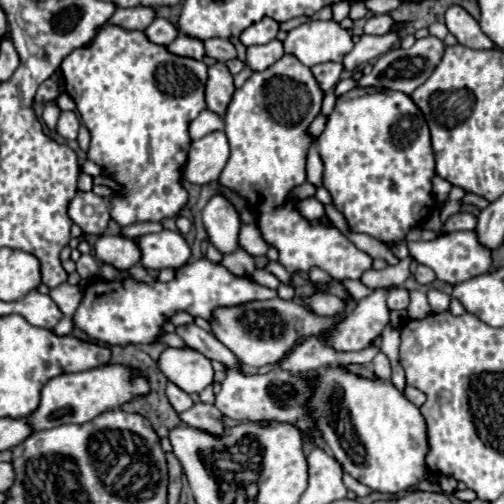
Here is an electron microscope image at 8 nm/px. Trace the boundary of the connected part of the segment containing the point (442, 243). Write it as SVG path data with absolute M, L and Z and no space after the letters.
M456 231L456 233L440 235L434 241L424 241L424 243L414 243L412 241L412 243L408 243L408 249L410 249L410 255L418 263L434 269L436 279L446 281L450 285L456 285L460 281L468 281L468 279L472 279L476 275L482 275L482 273L486 273L490 269L490 251L484 249L476 241L474 231L468 231L468 233Z

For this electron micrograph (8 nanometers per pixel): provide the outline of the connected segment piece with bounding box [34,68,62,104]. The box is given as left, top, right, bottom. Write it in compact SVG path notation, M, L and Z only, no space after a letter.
M58 68L52 77L48 78L44 83L40 85L40 88L37 90L35 95L35 102L43 103L54 100L58 95L60 95L58 91L58 79L62 77L62 72L60 68Z

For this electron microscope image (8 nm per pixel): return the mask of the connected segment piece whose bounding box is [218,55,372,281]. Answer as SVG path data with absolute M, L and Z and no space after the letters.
M284 55L280 61L270 65L262 73L252 73L252 77L236 89L228 111L224 115L226 123L226 137L230 143L230 159L220 175L220 183L224 187L236 189L246 201L252 211L258 211L258 227L264 235L264 239L274 245L280 253L280 263L292 273L292 271L308 271L312 265L324 269L334 279L360 279L364 271L372 267L372 257L360 251L346 235L342 235L336 227L310 227L310 223L294 211L294 201L286 199L288 191L296 185L302 185L306 181L304 173L304 161L306 151L310 147L310 137L306 135L306 127L318 117L320 105L322 105L322 89L318 87L316 79L312 77L310 69L306 65L300 65L300 61L292 55Z

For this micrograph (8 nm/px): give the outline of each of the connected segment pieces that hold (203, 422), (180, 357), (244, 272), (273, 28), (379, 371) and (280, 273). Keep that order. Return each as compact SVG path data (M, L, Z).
M196 403L192 409L188 409L188 413L182 413L180 419L190 427L204 429L208 433L222 433L224 429L222 413L214 405L206 405L206 403Z
M166 347L158 357L158 369L190 395L200 393L214 381L212 361L190 347Z
M238 247L238 249L232 251L232 253L224 253L224 257L222 257L220 263L222 263L226 269L230 269L232 273L242 275L242 277L250 277L250 275L254 273L254 269L256 269L254 259L252 259L242 247Z
M264 17L262 21L250 25L246 31L242 31L240 35L240 41L242 45L250 47L250 45L260 45L260 43L268 43L276 37L278 33L278 23L270 17Z
M378 353L378 355L374 357L374 361L372 361L372 369L374 369L374 373L376 373L380 379L384 379L384 381L388 381L390 375L392 375L390 361L388 361L388 357L384 357L384 353Z
M268 261L264 269L268 269L270 273L274 273L282 283L288 283L288 279L290 279L290 273L288 273L288 271L278 263L278 261Z

